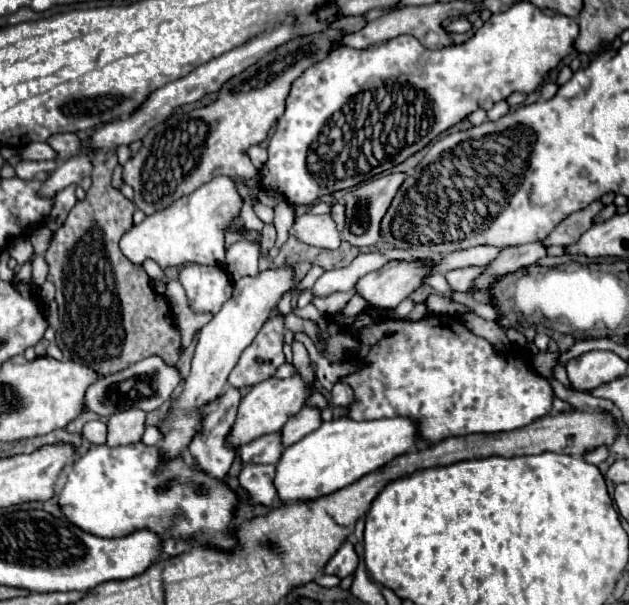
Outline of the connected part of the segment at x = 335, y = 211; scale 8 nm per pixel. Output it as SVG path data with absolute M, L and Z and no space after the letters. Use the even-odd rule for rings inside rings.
M335 202L333 206L331 206L331 218L335 220L335 224L337 224L337 228L339 230L343 230L343 226L345 226L345 206L341 204L341 202Z

